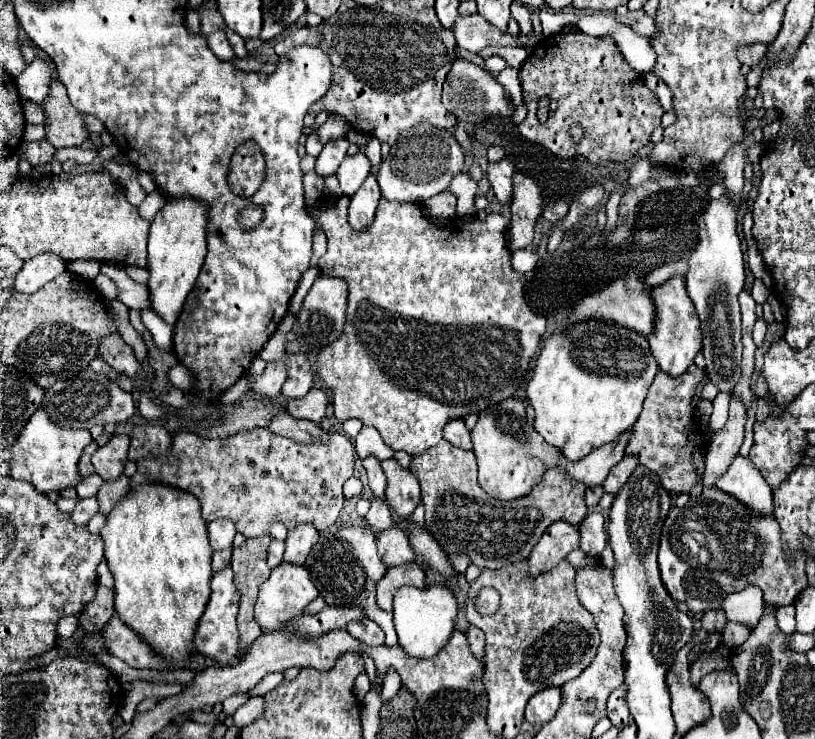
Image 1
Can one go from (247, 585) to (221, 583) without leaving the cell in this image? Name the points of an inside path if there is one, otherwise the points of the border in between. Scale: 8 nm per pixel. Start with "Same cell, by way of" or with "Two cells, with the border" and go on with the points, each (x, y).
Two cells, with the border (230, 565), (233, 570), (235, 587), (240, 593), (239, 612), (237, 615), (239, 643), (246, 650)

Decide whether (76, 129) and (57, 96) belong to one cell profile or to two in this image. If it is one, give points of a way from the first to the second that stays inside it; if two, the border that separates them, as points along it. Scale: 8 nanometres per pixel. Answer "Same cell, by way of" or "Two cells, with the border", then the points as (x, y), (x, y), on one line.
Same cell, by way of (70, 112)

